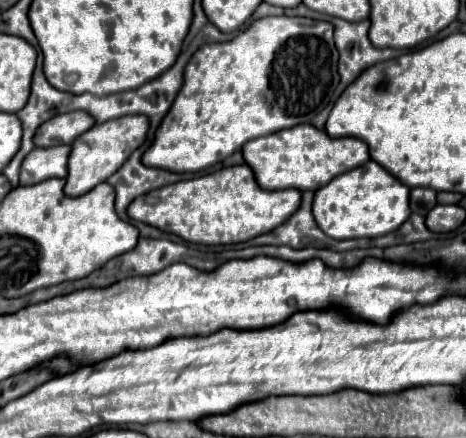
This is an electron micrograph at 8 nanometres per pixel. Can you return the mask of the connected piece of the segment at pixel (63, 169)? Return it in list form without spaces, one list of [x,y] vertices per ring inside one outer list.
[[[70,146],[34,148],[22,162],[20,184],[32,186],[48,178],[66,178],[68,158],[70,158]]]

